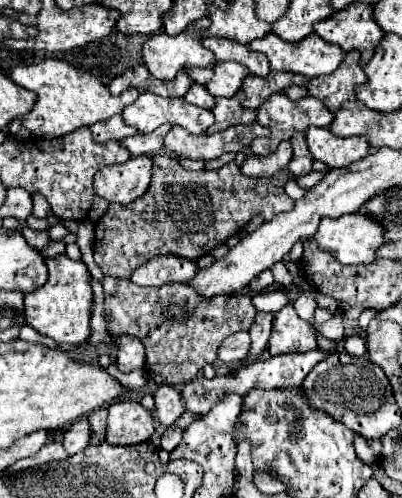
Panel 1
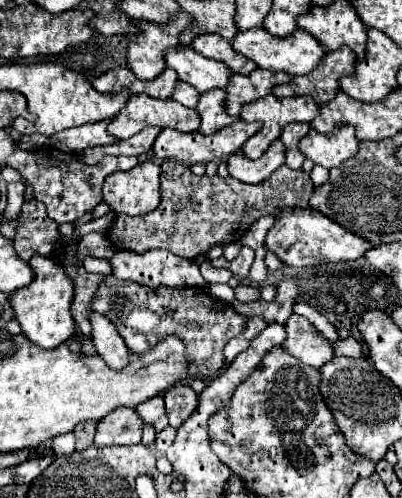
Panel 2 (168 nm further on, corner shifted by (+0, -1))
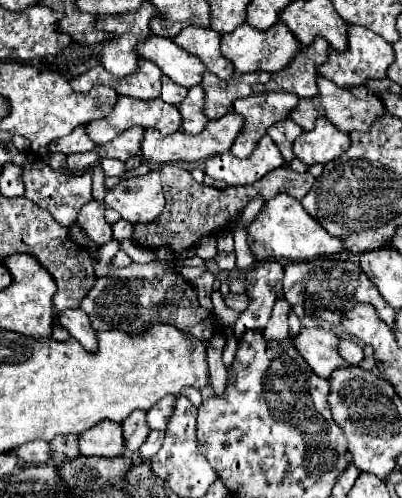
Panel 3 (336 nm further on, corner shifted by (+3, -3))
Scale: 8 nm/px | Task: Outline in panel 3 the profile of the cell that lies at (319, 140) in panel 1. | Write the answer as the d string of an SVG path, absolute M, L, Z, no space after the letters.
M319 117L313 131L305 131L293 143L293 153L307 165L329 163L335 157L341 157L351 145L347 133L333 127L325 117Z

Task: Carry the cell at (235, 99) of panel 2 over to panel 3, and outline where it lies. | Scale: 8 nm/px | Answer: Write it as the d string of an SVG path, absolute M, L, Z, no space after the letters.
M213 73L203 75L201 87L205 91L205 109L203 109L203 113L209 119L223 117L225 113L229 113L233 101L239 99L237 89L229 81L223 81L223 79L215 77Z

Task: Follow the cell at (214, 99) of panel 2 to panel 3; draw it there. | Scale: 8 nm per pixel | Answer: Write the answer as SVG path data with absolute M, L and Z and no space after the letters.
M199 85L189 89L189 95L185 97L183 103L177 105L177 109L183 113L183 131L185 133L199 135L207 127L209 119L203 113L203 89Z

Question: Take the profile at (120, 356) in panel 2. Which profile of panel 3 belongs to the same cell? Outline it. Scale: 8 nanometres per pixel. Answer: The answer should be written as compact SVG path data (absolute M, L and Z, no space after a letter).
M67 309L67 311L59 311L57 319L59 319L61 327L67 329L71 333L71 337L77 339L87 351L95 353L99 349L97 331L91 327L87 313L83 313L81 309Z

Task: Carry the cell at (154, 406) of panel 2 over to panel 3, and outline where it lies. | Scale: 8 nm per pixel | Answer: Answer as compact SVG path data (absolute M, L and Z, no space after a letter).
M135 409L135 413L131 413L125 421L123 421L123 431L125 431L125 441L127 441L127 451L137 451L143 441L147 439L147 433L151 429L147 429L147 413L143 413L143 409Z

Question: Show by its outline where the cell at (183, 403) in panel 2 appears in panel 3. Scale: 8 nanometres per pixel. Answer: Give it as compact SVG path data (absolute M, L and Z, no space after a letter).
M163 397L163 401L159 401L159 405L151 407L151 411L147 411L147 425L151 429L165 431L173 409L175 409L175 397Z

